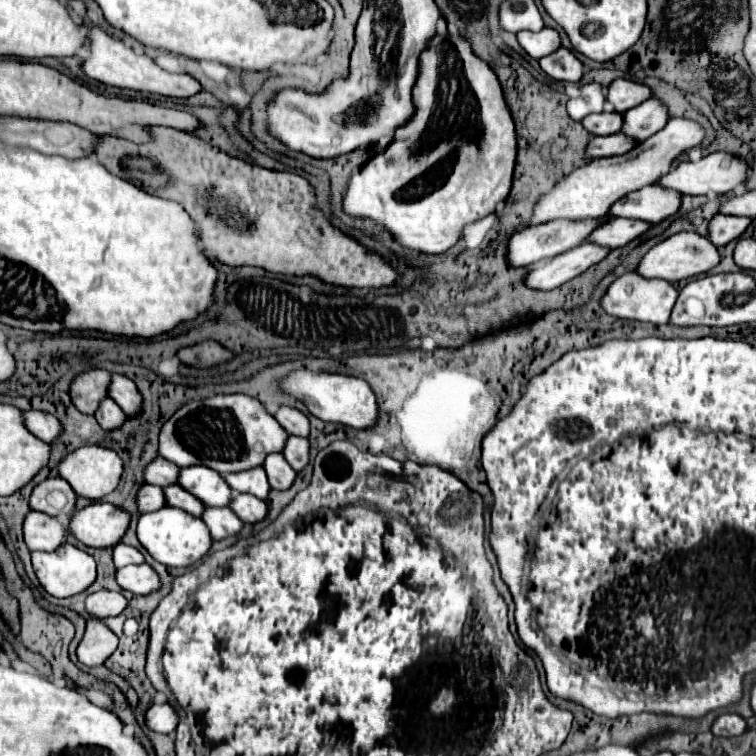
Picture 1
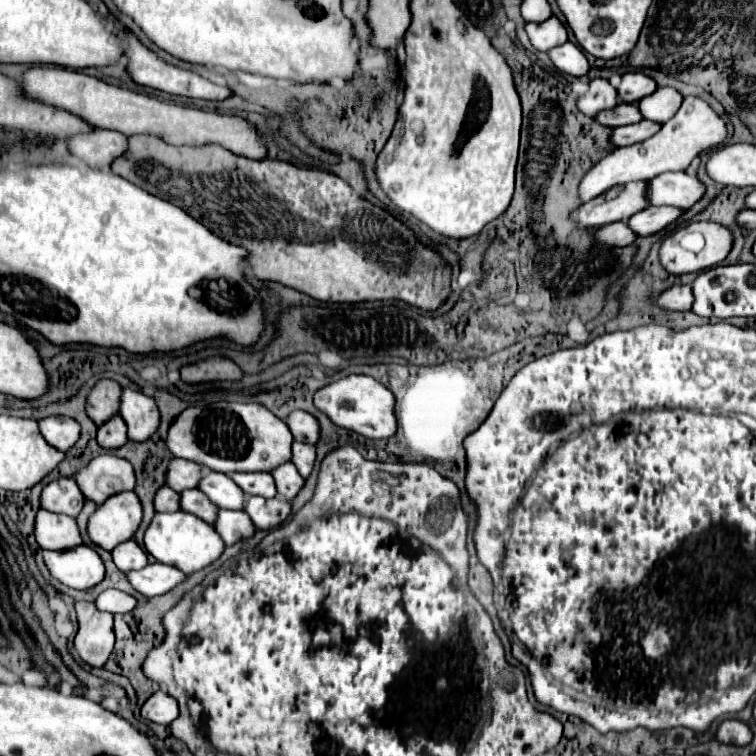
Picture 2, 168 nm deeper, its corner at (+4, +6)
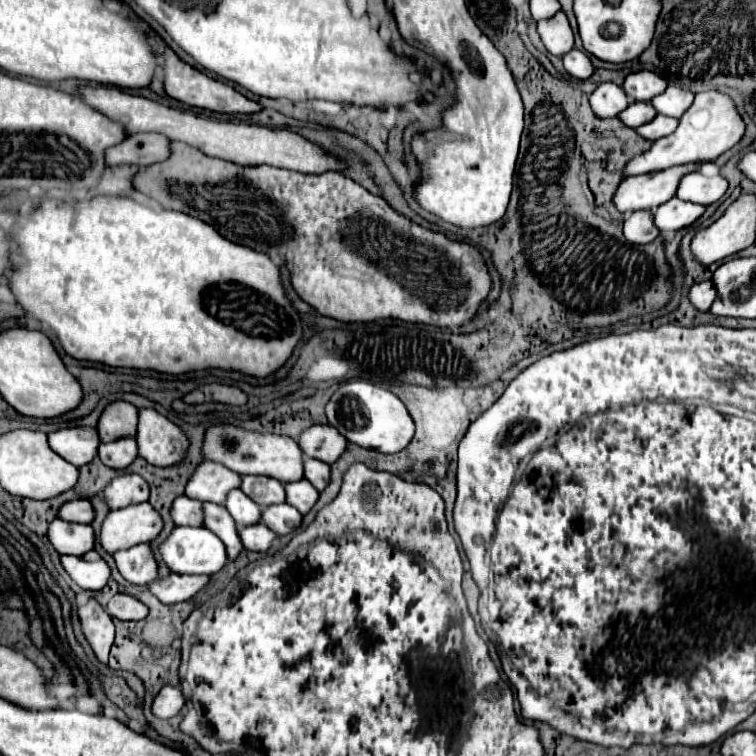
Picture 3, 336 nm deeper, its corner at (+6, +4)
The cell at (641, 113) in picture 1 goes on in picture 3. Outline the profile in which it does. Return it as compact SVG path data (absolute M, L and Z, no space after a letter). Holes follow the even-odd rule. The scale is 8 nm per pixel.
M668 86L664 94L654 96L652 106L658 110L658 114L672 116L672 118L682 118L682 114L692 106L694 102L694 92L684 90L680 86Z

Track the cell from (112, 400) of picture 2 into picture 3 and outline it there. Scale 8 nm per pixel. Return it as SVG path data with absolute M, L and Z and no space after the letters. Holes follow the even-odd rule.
M128 402L110 404L98 422L98 434L102 442L114 442L118 438L134 438L138 428L138 408Z

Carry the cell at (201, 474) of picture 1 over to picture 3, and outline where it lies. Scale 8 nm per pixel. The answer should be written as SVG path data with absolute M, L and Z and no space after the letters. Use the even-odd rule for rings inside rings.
M232 490L228 494L226 508L228 508L228 512L232 514L232 518L236 520L236 524L240 528L258 524L260 522L260 516L262 516L262 510L242 490Z

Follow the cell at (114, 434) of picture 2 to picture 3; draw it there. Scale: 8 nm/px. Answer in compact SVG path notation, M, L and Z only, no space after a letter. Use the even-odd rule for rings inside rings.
M120 438L112 444L100 446L100 460L114 470L126 470L138 458L138 444L134 438Z

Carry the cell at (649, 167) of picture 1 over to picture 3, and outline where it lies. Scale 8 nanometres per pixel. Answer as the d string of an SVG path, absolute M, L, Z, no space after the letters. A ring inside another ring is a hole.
M720 90L700 92L700 94L696 94L694 104L680 118L678 130L666 138L656 140L648 152L638 154L632 162L628 162L624 176L666 170L666 168L676 166L676 164L716 160L720 154L730 150L732 146L736 146L742 140L744 132L746 132L746 124L744 124L742 116L738 114L734 100L726 92L720 92Z

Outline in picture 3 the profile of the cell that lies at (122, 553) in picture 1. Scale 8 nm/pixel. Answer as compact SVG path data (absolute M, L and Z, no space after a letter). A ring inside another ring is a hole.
M138 544L130 550L118 550L114 554L120 574L138 586L146 586L158 576L158 562L154 558L150 544Z

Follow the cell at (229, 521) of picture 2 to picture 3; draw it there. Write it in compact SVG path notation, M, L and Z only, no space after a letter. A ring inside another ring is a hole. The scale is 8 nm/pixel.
M254 524L254 526L246 526L240 530L240 538L246 550L252 552L268 552L272 548L272 542L278 538L270 528L266 528L264 524Z

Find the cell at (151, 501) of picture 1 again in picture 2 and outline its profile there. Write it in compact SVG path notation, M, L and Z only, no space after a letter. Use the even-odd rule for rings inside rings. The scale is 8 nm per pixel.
M168 486L158 488L158 492L154 494L154 508L156 512L176 512L180 510L180 506L176 504L176 492Z

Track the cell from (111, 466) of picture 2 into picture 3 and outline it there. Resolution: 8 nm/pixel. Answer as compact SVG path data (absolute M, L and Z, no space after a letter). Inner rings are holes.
M122 474L122 476L114 478L114 482L110 482L110 486L106 486L106 490L102 494L104 494L108 506L112 510L118 510L118 508L126 508L132 504L148 502L150 488L148 488L146 480L138 474Z

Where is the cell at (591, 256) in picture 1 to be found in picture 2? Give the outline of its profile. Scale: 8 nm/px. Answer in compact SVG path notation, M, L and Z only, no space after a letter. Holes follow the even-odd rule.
M616 222L604 228L598 228L594 234L596 236L592 240L600 246L628 246L636 240L636 234L624 222Z

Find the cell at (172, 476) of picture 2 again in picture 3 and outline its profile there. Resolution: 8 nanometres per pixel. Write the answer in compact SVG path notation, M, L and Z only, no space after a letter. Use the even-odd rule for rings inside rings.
M202 462L190 482L186 484L186 496L200 500L200 502L214 502L224 504L230 490L240 488L242 476L232 472L230 468L218 462Z

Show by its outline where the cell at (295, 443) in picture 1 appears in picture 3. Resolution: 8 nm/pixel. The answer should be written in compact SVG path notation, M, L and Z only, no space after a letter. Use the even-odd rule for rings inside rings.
M306 458L304 460L304 476L306 476L306 480L312 482L314 488L318 488L322 492L330 482L330 466L326 466L324 462Z

